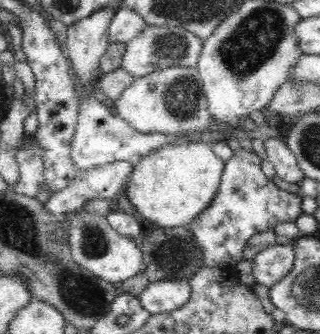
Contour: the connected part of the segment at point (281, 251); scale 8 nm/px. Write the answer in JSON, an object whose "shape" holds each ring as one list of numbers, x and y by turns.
{"shape":[[294,244,282,246,270,246,268,250,262,250,260,254,256,254,252,266,254,266,254,284,266,286,268,290,272,286,276,286,280,280,288,278,294,270,294,262,296,262,296,252,294,252]]}

